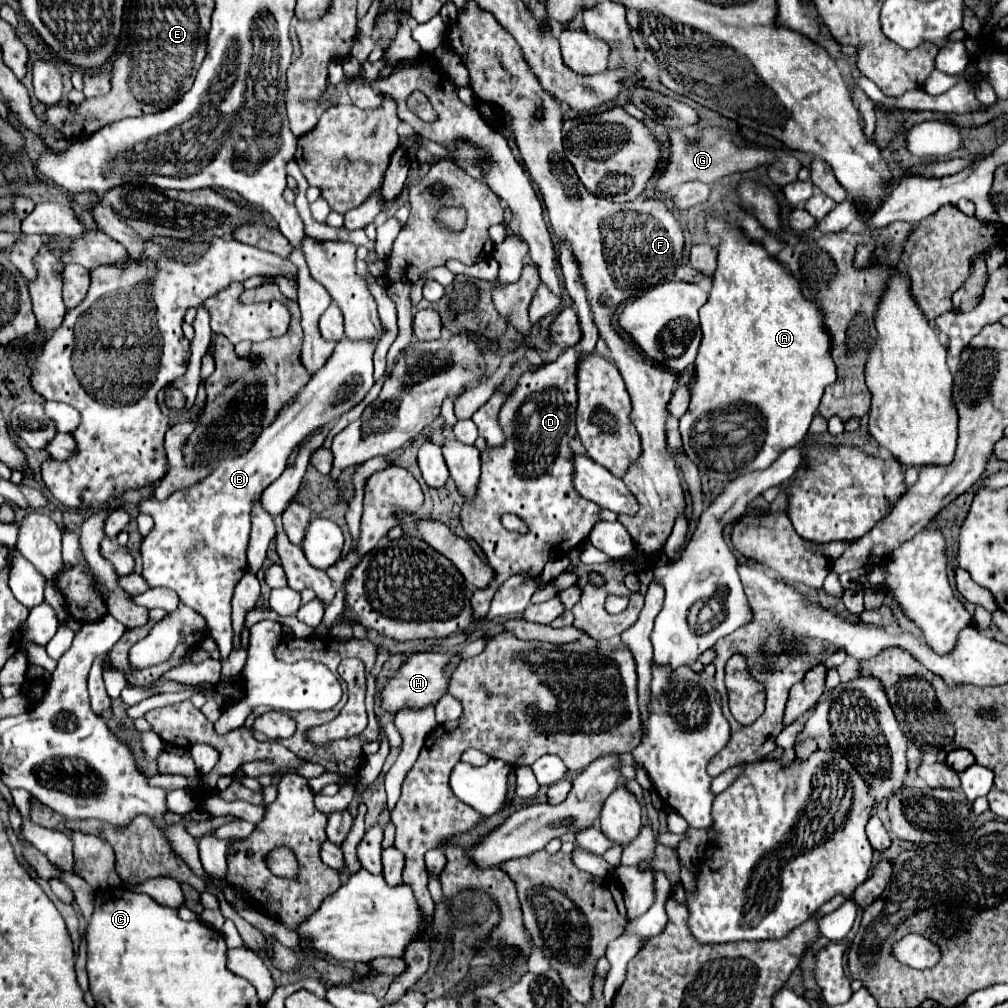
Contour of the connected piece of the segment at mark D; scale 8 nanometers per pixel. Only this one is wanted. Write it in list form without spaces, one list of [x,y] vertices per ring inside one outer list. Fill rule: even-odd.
[[[558,237],[560,241],[560,269],[562,269],[562,277],[564,277],[564,287],[566,293],[570,295],[570,299],[574,301],[574,309],[578,313],[578,325],[582,325],[582,337],[578,341],[578,345],[568,347],[554,363],[542,365],[534,371],[526,371],[518,383],[516,389],[510,393],[510,397],[504,401],[502,409],[500,409],[500,425],[506,437],[506,445],[498,445],[498,449],[484,449],[480,451],[482,457],[482,473],[478,479],[478,489],[476,489],[476,497],[472,501],[466,501],[462,511],[460,511],[460,523],[466,531],[468,537],[472,537],[482,551],[486,553],[486,561],[490,561],[490,565],[496,571],[496,579],[486,587],[486,589],[476,589],[474,597],[472,597],[472,605],[474,605],[474,615],[476,617],[484,617],[490,609],[490,601],[496,593],[496,589],[512,575],[530,575],[534,573],[540,575],[544,565],[548,561],[560,559],[572,549],[576,549],[582,541],[588,539],[590,529],[600,521],[600,505],[594,505],[592,501],[586,501],[582,495],[578,495],[578,491],[574,489],[574,451],[570,447],[570,441],[576,437],[576,367],[578,367],[578,357],[586,355],[586,353],[594,353],[596,341],[598,341],[598,327],[594,325],[592,319],[592,311],[590,311],[590,303],[586,299],[586,289],[582,285],[582,277],[580,277],[580,269],[578,269],[578,261],[574,261],[574,257],[570,255],[570,245],[566,239]],[[504,513],[516,513],[520,515],[526,523],[528,523],[528,533],[520,535],[520,533],[512,533],[506,531],[504,525],[500,523],[500,517]]]

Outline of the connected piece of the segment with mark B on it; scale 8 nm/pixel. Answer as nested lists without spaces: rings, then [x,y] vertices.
[[[368,339],[338,341],[326,365],[310,377],[288,409],[284,409],[282,415],[278,415],[278,419],[262,431],[248,453],[220,461],[208,477],[176,491],[168,497],[168,501],[152,499],[140,503],[140,513],[148,513],[154,519],[154,527],[144,537],[140,549],[144,559],[144,579],[154,579],[154,587],[174,589],[184,605],[204,617],[206,629],[216,641],[222,659],[227,659],[233,649],[231,601],[236,583],[246,573],[252,503],[260,497],[266,485],[280,477],[290,453],[302,439],[326,425],[332,425],[366,397],[374,385],[374,349],[376,341]]]

